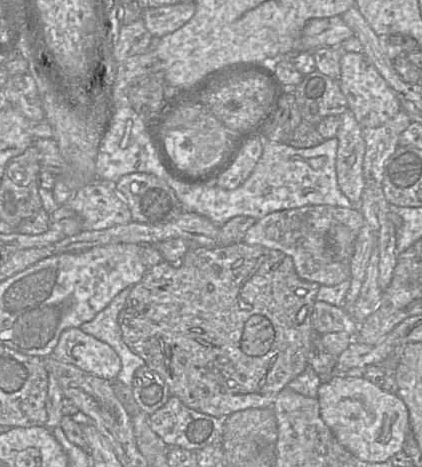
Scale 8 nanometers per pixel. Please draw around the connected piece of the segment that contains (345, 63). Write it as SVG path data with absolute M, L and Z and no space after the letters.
M342 53L339 86L357 123L363 128L379 127L402 109L398 97L390 89L371 61L363 53Z

